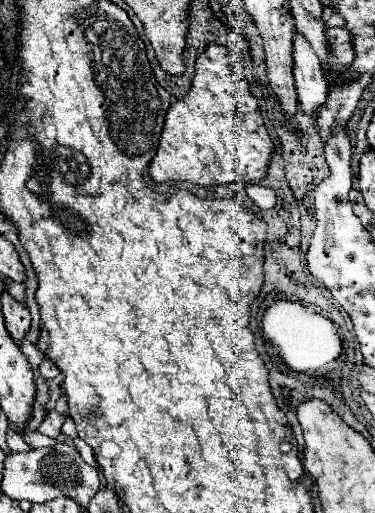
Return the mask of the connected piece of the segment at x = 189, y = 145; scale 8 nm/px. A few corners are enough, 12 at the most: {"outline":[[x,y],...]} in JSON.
{"outline":[[225,46],[169,108],[157,184],[257,184],[275,144]]}

